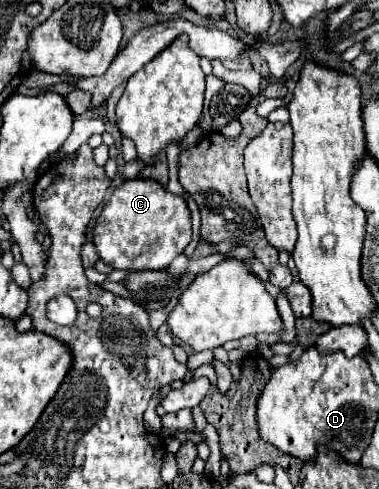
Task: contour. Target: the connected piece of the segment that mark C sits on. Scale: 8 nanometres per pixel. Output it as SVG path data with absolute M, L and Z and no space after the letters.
M131 179L119 185L103 207L97 223L93 229L97 255L113 269L165 269L191 243L191 215L185 199L169 193L151 179Z

